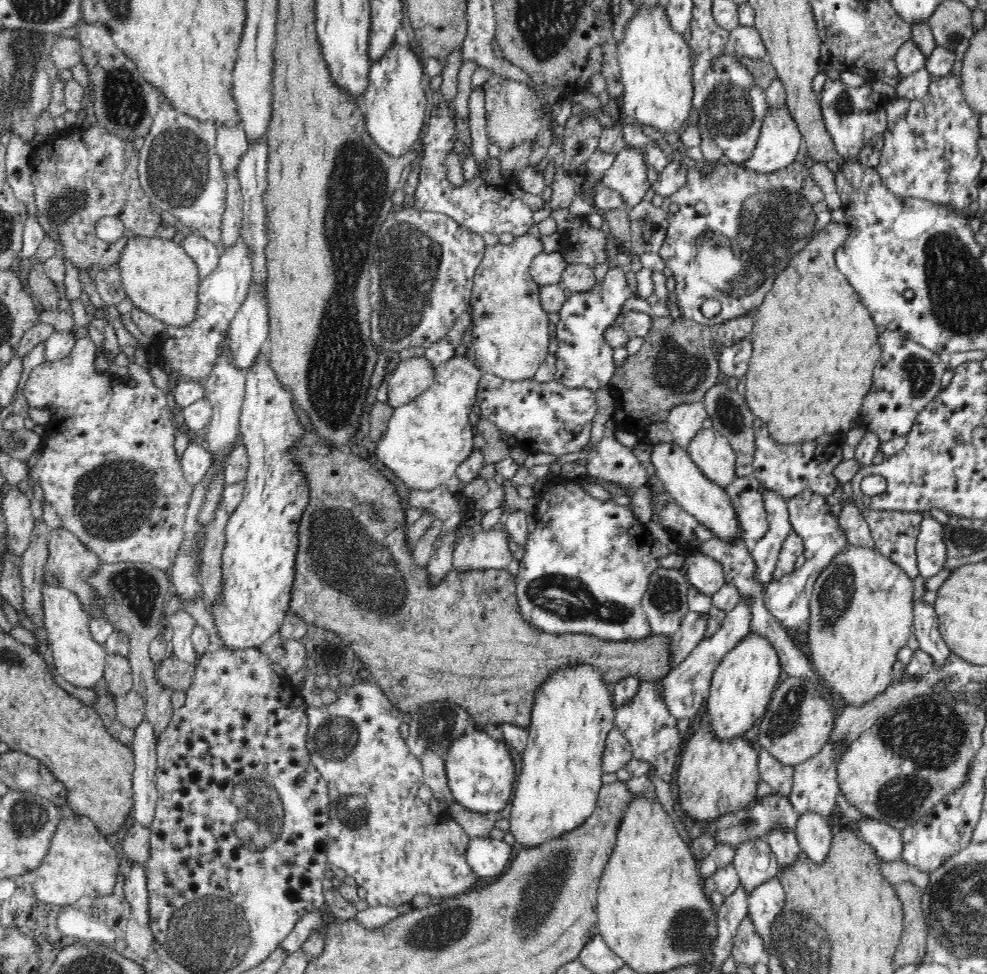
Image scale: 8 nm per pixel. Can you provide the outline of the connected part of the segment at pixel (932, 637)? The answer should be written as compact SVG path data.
M917 600L913 604L913 631L920 649L933 658L933 668L944 666L950 649L938 631L937 614L932 604Z

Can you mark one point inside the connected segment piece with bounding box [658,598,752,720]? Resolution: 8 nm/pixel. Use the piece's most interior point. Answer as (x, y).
(684, 689)

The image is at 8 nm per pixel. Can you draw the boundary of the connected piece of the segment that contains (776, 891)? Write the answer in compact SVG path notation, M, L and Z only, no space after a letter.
M778 877L764 881L760 886L753 888L752 892L749 892L747 914L754 921L758 933L764 941L766 953L770 952L771 926L784 906L784 887Z

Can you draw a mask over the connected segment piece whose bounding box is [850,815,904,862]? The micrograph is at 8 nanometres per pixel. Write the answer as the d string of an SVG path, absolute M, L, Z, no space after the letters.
M863 816L856 824L850 824L860 837L870 843L881 860L894 862L903 860L904 841L902 832L889 824L880 822L871 816Z

